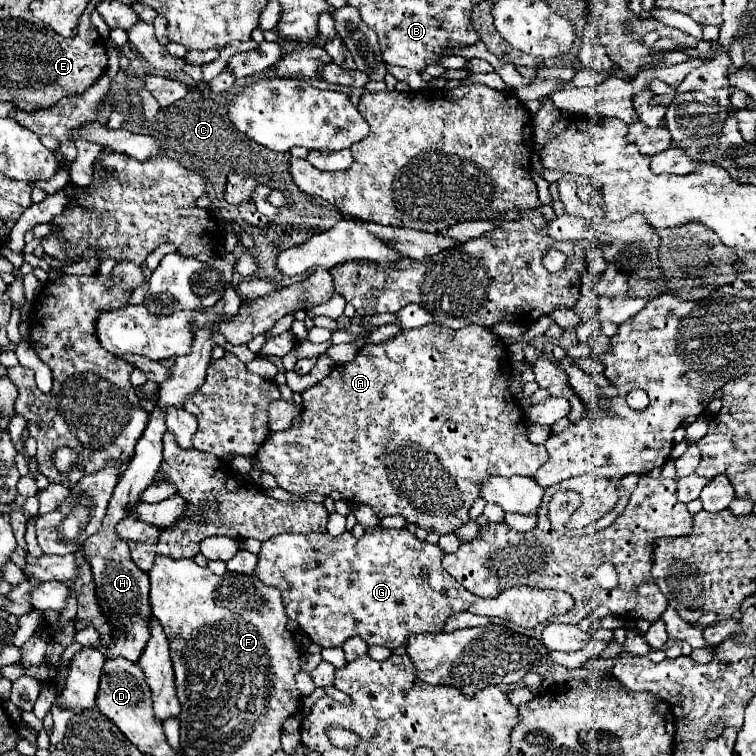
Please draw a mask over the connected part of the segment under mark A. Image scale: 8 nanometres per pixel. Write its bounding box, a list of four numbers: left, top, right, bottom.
[257,324,549,534]

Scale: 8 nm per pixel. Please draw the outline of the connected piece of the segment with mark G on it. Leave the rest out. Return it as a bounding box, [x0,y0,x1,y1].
[255,526,573,648]

